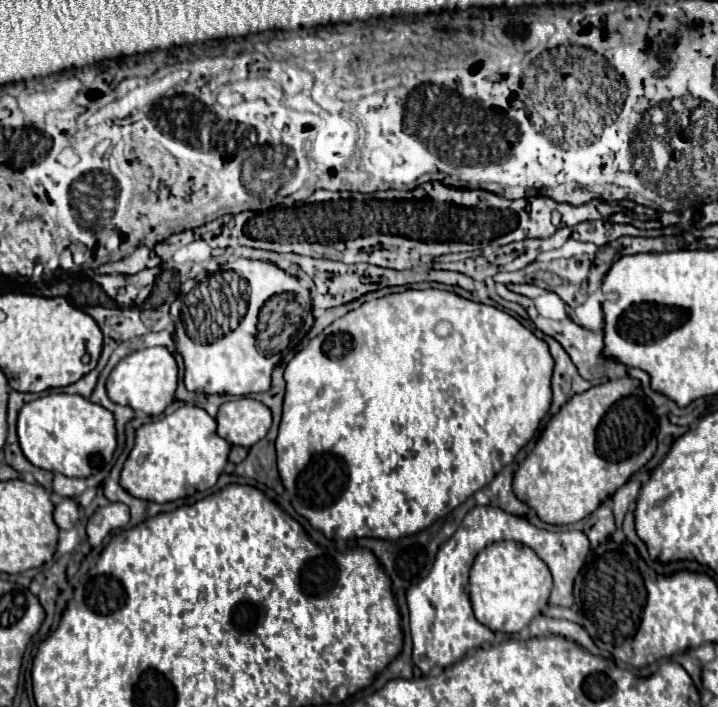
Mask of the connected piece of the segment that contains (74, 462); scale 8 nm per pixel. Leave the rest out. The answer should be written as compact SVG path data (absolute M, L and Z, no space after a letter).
M48 393L18 413L18 437L24 457L46 471L66 477L90 477L112 459L116 449L114 417L108 409L68 393Z

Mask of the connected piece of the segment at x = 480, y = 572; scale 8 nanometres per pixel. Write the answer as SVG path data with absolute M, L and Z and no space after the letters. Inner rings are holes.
M500 541L478 553L470 569L470 601L476 619L492 631L520 633L546 605L552 575L546 563L526 545Z

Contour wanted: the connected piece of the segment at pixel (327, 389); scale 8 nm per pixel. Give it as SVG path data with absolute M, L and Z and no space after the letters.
M406 289L402 293L392 293L362 303L358 309L328 325L318 337L310 339L310 343L300 353L296 353L284 369L286 395L280 431L276 437L276 455L278 473L284 489L290 495L292 507L328 539L374 537L396 541L404 535L414 535L422 531L424 527L432 525L436 517L452 511L478 489L486 487L506 465L514 461L516 453L534 437L542 417L550 409L552 367L554 361L544 339L538 339L530 329L526 329L506 311L464 299L456 293L442 289Z

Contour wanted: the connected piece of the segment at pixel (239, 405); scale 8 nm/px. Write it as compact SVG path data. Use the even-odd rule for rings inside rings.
M236 399L224 403L216 415L218 435L230 445L240 445L250 449L262 437L266 437L272 415L266 405L254 399Z

